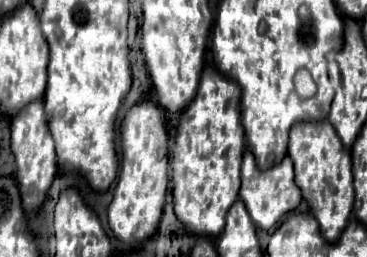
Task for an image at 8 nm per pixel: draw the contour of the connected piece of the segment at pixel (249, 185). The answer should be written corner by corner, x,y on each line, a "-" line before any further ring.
246,149
244,159
242,159
242,187
240,187
240,199
246,203
246,209
260,229
270,229
274,227
280,217
292,209
298,207
300,203
300,189
294,183
294,171
292,171
292,159
286,155
280,165
274,165
266,171
260,171
254,159
254,153

